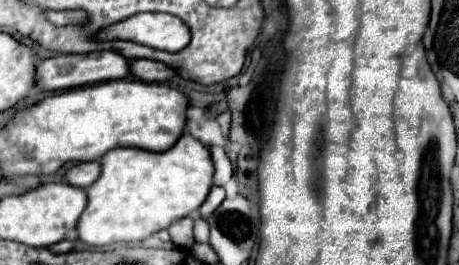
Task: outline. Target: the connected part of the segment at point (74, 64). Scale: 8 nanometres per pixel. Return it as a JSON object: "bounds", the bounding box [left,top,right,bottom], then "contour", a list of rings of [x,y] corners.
{"bounds":[36,50,130,92],"contour":[[[114,50],[104,52],[90,52],[90,54],[60,54],[54,58],[46,58],[36,68],[36,86],[44,92],[56,92],[66,88],[78,88],[118,78],[130,76],[130,60]]]}

